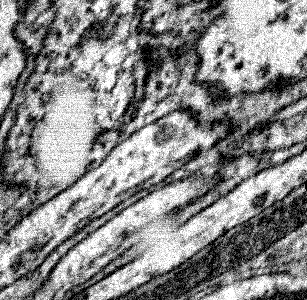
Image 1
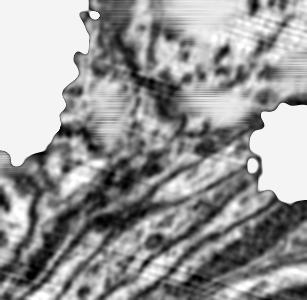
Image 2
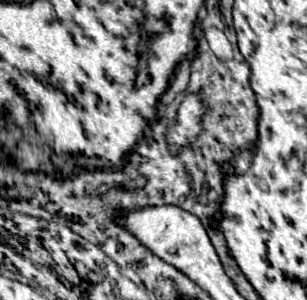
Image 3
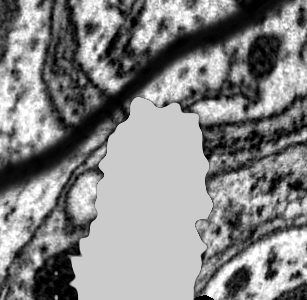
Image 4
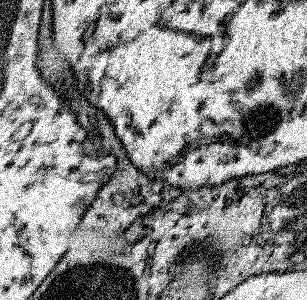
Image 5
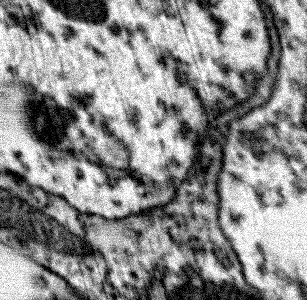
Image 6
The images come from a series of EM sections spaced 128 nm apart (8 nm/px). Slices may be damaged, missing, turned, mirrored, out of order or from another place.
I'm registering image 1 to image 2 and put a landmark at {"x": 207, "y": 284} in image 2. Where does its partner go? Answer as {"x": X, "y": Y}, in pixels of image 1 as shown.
{"x": 203, "y": 282}

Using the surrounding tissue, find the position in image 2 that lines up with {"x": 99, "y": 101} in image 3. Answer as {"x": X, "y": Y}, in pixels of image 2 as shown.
{"x": 180, "y": 86}

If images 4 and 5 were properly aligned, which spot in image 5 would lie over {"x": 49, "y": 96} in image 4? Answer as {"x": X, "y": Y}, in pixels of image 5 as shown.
{"x": 42, "y": 80}

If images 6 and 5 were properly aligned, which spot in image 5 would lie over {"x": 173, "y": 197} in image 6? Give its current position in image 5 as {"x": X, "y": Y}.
{"x": 134, "y": 186}

